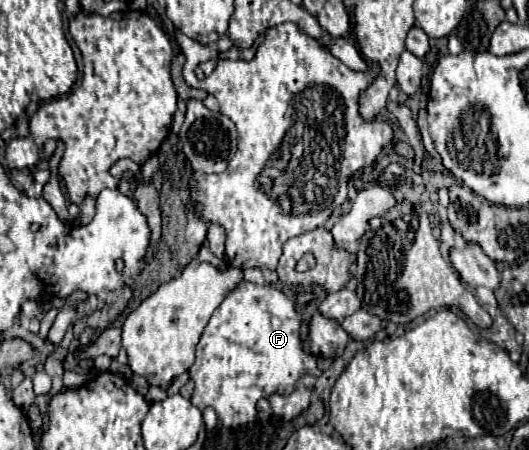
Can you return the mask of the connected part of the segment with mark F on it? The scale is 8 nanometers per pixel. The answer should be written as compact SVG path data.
M240 281L234 289L230 289L224 301L212 313L196 347L196 361L188 373L196 383L192 403L198 409L204 409L208 405L214 407L220 423L226 427L242 427L246 423L252 423L256 419L256 401L260 397L270 397L272 393L288 395L290 391L294 391L294 383L302 375L320 375L316 367L316 355L302 351L296 303L276 287L256 285L248 281Z

